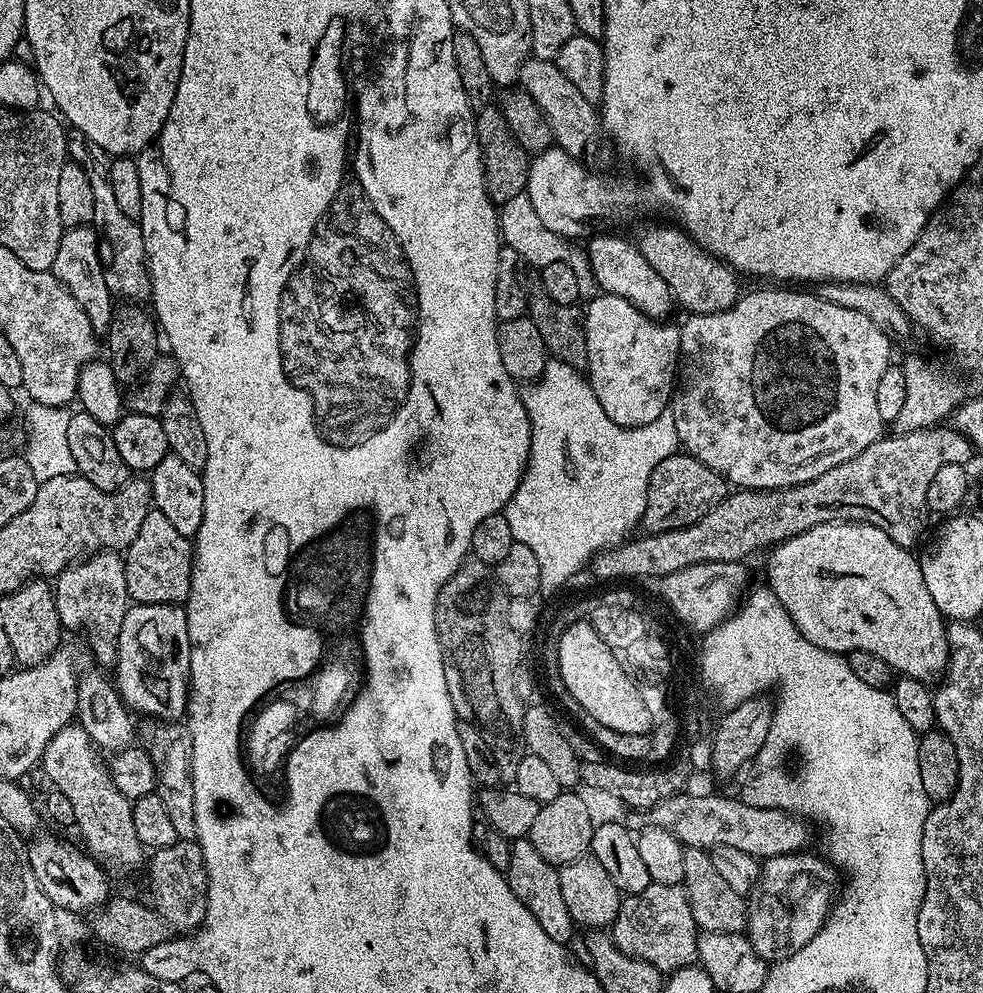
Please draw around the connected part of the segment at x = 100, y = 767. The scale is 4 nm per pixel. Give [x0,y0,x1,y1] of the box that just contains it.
[42,722,146,874]

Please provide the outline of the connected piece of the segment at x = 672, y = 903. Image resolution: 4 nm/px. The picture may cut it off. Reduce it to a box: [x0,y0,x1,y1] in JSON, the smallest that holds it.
[610,883,700,974]

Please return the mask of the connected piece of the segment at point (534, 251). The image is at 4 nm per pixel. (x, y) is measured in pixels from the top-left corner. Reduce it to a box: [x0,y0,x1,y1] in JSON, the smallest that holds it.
[498,190,598,298]

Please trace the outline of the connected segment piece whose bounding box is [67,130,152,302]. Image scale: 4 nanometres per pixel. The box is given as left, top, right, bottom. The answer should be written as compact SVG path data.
M75 130L67 133L68 154L71 163L80 164L86 170L86 178L90 178L90 187L94 194L94 225L100 241L100 261L104 267L106 286L113 297L124 302L144 302L152 295L152 275L148 272L148 255L142 238L142 230L137 221L126 218L118 201L114 199L114 189L110 186L108 166L110 157L102 151L86 134Z

